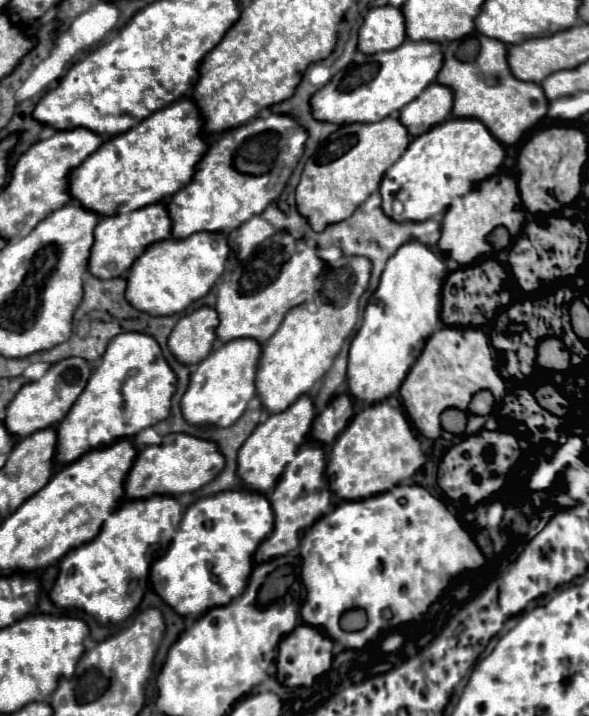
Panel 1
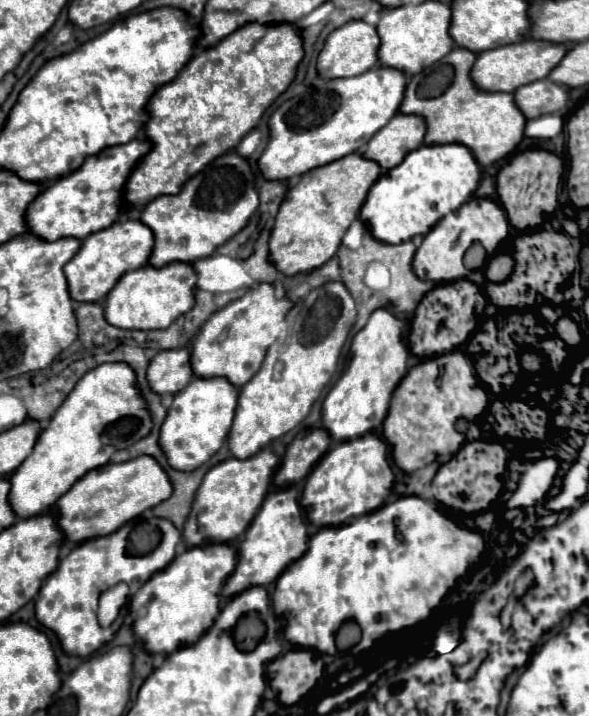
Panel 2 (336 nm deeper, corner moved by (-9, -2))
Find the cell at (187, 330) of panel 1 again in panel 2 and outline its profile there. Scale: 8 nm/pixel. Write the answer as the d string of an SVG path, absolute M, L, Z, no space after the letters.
M159 351L149 367L147 381L153 393L179 393L193 379L193 371L189 365L189 351Z

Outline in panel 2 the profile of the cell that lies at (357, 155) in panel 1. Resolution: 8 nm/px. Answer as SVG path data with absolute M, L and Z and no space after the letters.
M351 153L301 175L287 191L287 197L275 217L269 237L269 263L287 277L311 273L327 263L341 245L347 227L359 215L367 191L377 181L379 171L377 163L363 159L359 153Z

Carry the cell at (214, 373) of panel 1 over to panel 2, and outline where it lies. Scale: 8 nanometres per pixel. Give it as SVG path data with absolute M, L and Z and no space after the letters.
M195 377L183 391L175 395L159 433L159 447L165 453L169 467L177 471L193 471L207 463L219 451L231 429L237 397L239 389L221 377L215 379Z

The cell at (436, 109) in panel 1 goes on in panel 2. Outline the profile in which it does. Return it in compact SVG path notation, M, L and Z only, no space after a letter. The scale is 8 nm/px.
M397 113L383 129L379 129L361 157L375 161L383 171L397 167L409 151L421 147L425 137L425 121L417 115Z

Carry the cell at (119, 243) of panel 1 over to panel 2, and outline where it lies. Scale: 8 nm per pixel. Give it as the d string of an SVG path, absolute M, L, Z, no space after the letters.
M131 217L119 219L111 227L89 235L81 243L79 253L65 265L65 277L71 299L81 303L101 303L105 295L111 291L111 287L121 279L121 275L147 265L151 249L153 249L151 229Z

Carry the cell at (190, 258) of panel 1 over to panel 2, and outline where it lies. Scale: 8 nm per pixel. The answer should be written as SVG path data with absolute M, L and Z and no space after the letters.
M171 263L161 269L151 265L129 271L107 293L103 301L103 313L109 325L119 329L163 329L169 327L179 315L187 313L195 305L195 273L191 265Z

